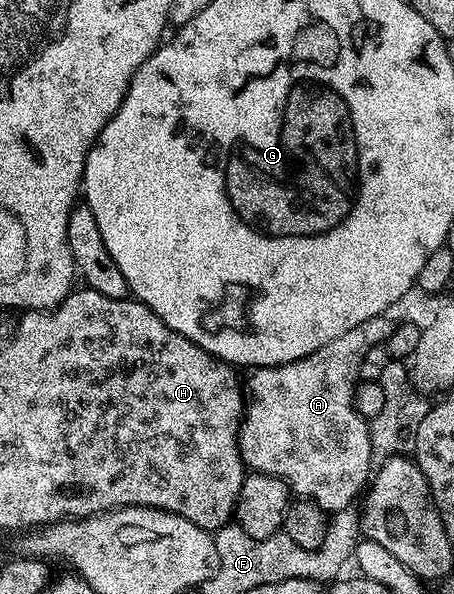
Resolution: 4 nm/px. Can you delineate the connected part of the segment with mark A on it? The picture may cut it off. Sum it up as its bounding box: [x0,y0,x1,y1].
[237,314,395,513]

